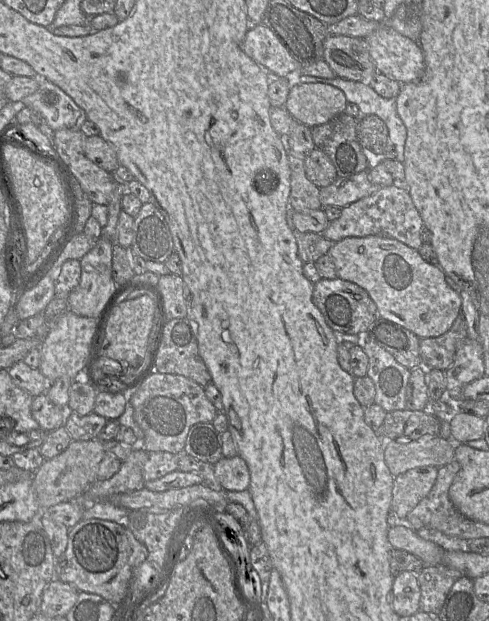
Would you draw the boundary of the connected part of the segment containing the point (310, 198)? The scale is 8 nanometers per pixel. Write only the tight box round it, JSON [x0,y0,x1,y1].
[289,152,322,211]

